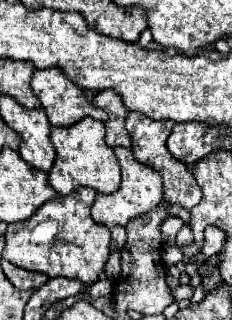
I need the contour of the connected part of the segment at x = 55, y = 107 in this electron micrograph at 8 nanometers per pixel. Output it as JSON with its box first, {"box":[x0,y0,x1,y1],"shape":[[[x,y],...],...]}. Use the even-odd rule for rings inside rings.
{"box":[31,68,107,128],"shape":[[[59,68],[37,70],[31,78],[31,88],[41,102],[41,108],[47,112],[51,126],[67,128],[87,116],[101,122],[107,120],[105,112],[93,108],[93,104],[83,96],[83,90],[69,82]]]}

